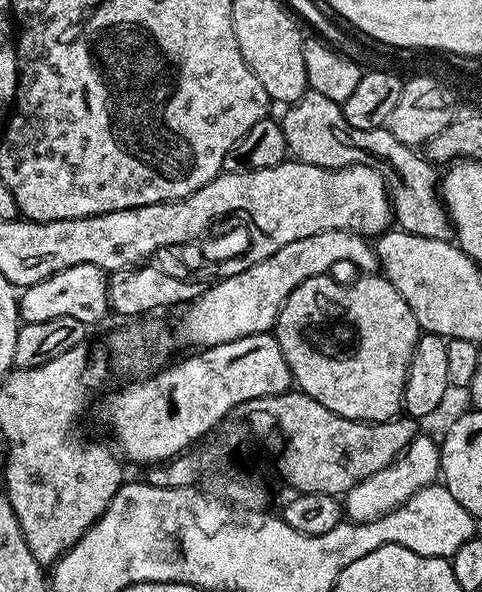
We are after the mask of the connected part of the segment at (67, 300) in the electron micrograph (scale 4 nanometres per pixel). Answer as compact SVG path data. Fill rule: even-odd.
M79 264L70 266L70 270L62 270L42 282L32 284L19 293L20 318L23 323L46 322L50 318L65 316L78 318L78 322L86 322L90 326L109 315L108 306L108 277L109 273L98 266Z

